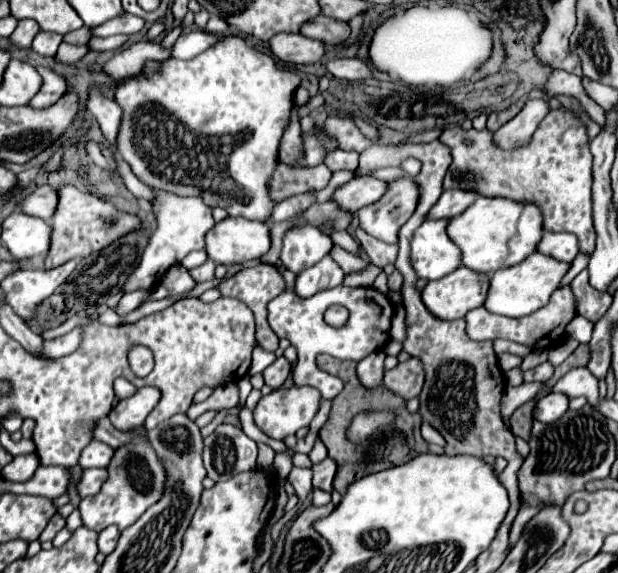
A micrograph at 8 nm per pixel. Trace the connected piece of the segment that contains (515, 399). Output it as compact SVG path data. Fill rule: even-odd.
M539 382L521 384L517 388L507 388L503 394L503 400L501 400L501 418L509 420L513 410L519 408L521 404L525 404L527 400L531 400L541 388L543 388L543 384L539 384Z

